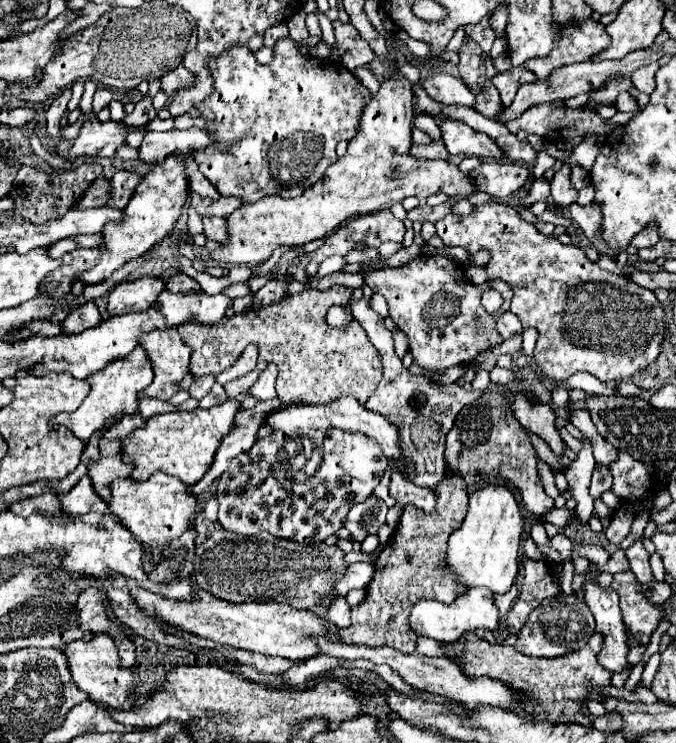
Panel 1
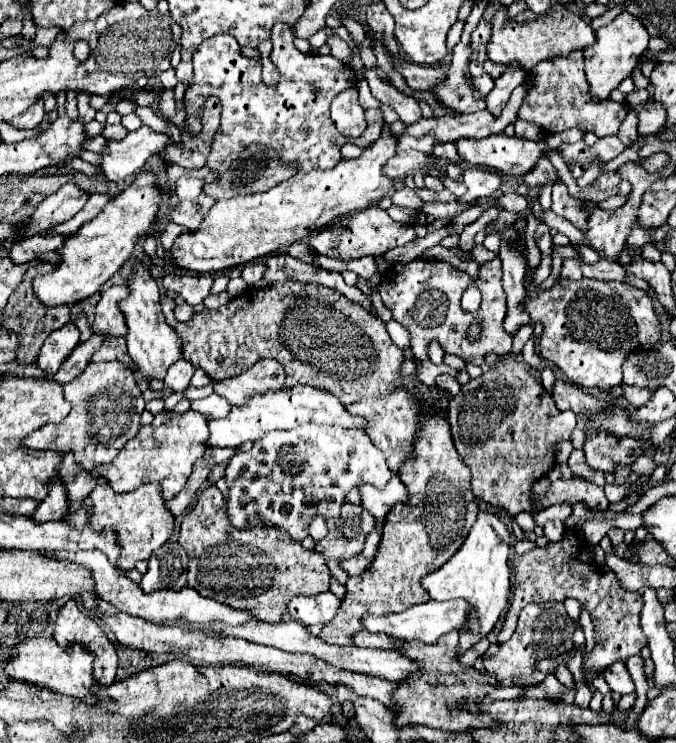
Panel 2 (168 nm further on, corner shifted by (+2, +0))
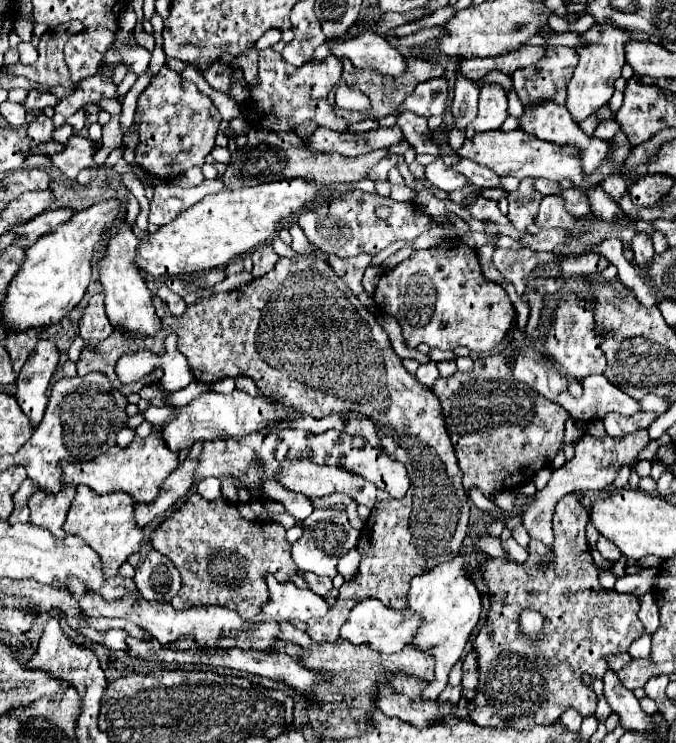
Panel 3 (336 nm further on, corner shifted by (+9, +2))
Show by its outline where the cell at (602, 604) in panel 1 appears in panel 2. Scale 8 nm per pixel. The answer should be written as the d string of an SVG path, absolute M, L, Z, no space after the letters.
M614 663L614 665L610 665L610 669L604 669L602 675L604 675L604 679L606 679L606 683L610 685L612 691L622 693L622 695L634 691L632 677L630 677L630 673L628 673L628 669L626 669L624 663Z

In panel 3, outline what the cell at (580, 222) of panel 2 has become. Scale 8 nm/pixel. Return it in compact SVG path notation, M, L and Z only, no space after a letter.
M549 195L541 199L539 211L535 215L535 223L541 229L549 229L549 227L559 227L559 229L569 229L571 233L581 233L587 229L587 221L585 219L575 219L573 215L569 215L563 207L563 199L559 195Z

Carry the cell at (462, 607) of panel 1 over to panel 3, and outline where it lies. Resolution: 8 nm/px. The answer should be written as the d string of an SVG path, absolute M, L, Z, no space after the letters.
M367 599L367 601L361 601L357 603L347 621L343 623L341 627L341 635L339 639L343 641L351 641L353 645L363 645L367 643L369 647L373 647L375 651L379 653L397 653L401 651L405 645L409 645L413 633L417 631L417 627L421 625L421 619L419 615L413 615L411 611L403 609L403 611L395 611L395 609L389 609L385 607L383 603L379 603L377 599Z

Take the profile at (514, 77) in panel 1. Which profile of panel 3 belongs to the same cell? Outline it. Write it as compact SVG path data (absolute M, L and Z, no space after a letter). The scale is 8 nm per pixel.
M485 83L479 93L479 113L475 121L471 121L465 129L467 137L473 137L483 131L501 129L503 121L509 117L507 113L507 97L501 85Z

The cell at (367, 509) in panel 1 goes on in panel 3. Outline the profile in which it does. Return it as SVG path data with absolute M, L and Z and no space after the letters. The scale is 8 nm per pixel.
M321 507L315 509L305 521L303 521L303 535L293 543L293 561L297 565L297 569L301 571L309 571L315 575L325 575L325 577L335 577L337 571L337 563L339 559L357 545L359 539L359 531L355 531L349 525L347 513L339 513L331 507Z

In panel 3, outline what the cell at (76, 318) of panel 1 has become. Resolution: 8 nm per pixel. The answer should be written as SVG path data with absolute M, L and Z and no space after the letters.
M41 339L19 373L15 399L33 427L37 427L43 419L47 407L47 389L57 365L59 351L55 343Z

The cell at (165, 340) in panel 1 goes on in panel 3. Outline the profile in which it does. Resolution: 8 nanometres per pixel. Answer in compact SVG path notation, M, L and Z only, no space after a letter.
M127 221L115 227L109 237L107 253L99 259L99 281L105 293L107 317L113 325L125 327L127 335L155 335L159 331L161 319L155 315L155 309L151 303L151 291L147 289L141 277L141 271L133 263L137 245L139 245L139 239Z

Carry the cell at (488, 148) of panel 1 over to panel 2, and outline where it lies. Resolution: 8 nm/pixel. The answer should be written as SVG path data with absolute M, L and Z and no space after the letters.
M504 133L484 139L458 139L454 141L458 155L480 167L490 167L506 175L524 175L534 169L540 155L546 153L546 143L532 143L518 137L506 137Z

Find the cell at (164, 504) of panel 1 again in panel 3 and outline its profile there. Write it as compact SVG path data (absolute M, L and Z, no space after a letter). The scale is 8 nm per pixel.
M79 485L77 493L75 493L75 499L73 499L71 507L69 507L63 529L69 535L77 535L85 543L89 543L89 547L95 549L97 555L101 557L103 575L113 577L113 575L117 575L119 567L127 561L127 557L131 553L139 551L141 539L143 539L143 531L135 525L133 509L135 509L135 501L127 493L97 495L89 487Z

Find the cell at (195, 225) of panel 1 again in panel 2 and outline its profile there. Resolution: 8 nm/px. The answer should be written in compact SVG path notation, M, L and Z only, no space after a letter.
M180 177L176 181L176 195L182 201L196 201L198 195L202 193L202 179L192 179L192 177Z

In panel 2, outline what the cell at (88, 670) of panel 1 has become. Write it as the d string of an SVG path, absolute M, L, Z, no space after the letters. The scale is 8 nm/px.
M26 639L12 651L14 659L6 665L6 673L14 679L34 683L38 687L46 687L54 693L74 695L82 699L86 691L96 685L94 681L94 653L90 653L84 645L72 645L70 649L62 649L54 639Z

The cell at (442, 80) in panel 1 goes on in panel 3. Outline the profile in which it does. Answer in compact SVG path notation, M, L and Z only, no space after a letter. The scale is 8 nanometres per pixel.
M361 31L347 37L343 43L331 45L331 55L349 59L355 67L371 67L383 75L399 77L405 71L403 55L379 33Z

